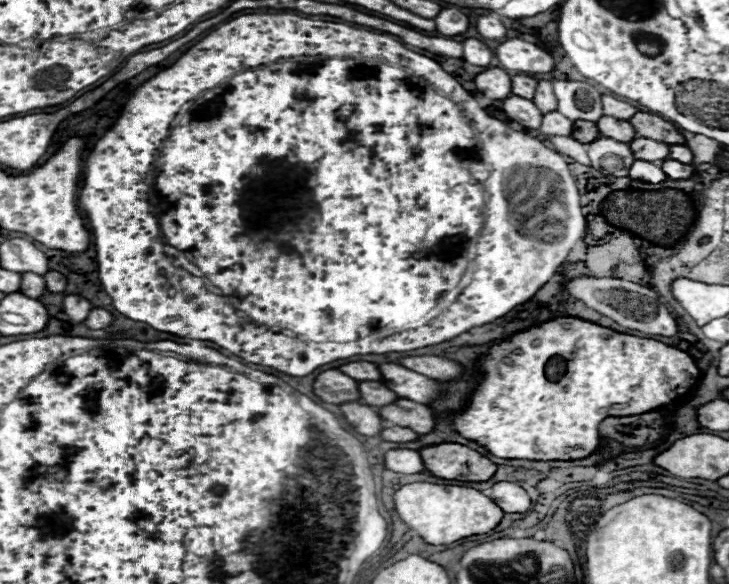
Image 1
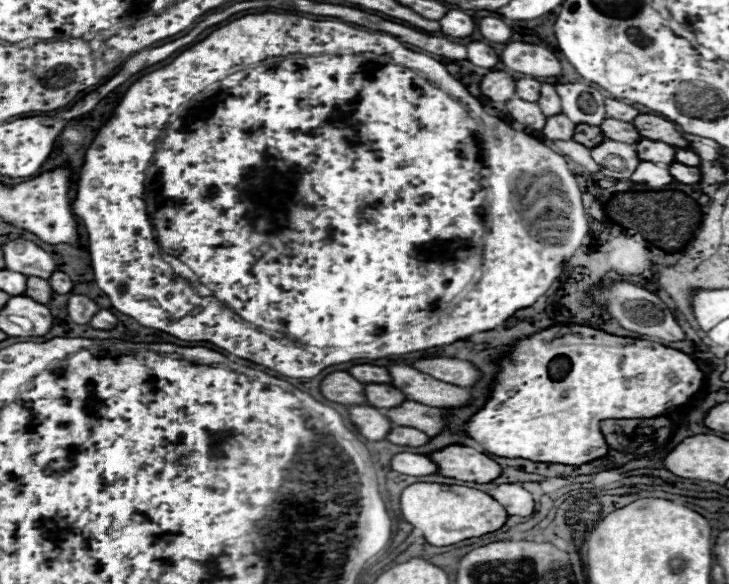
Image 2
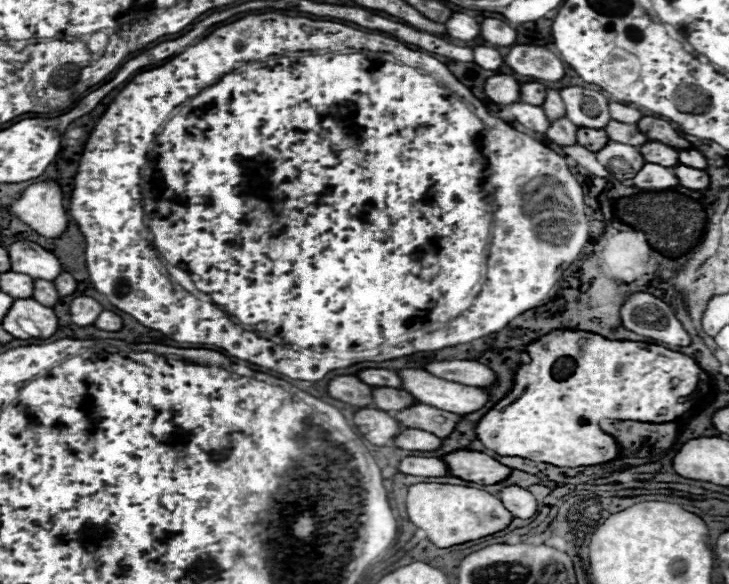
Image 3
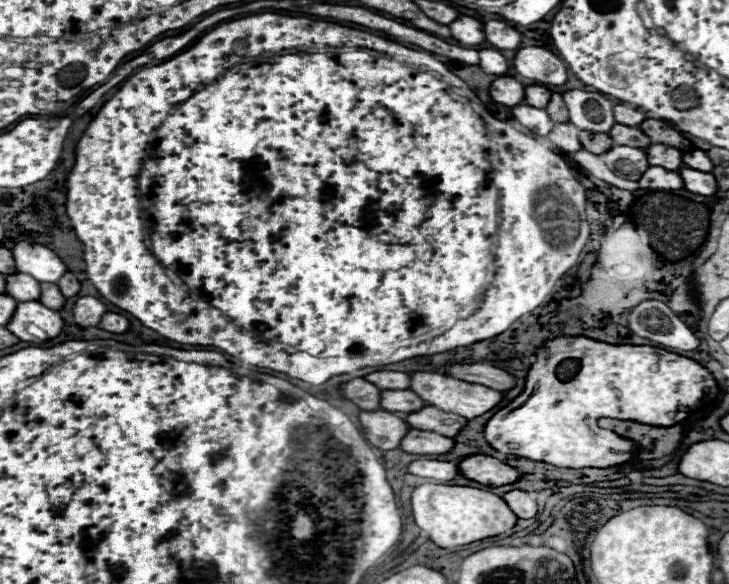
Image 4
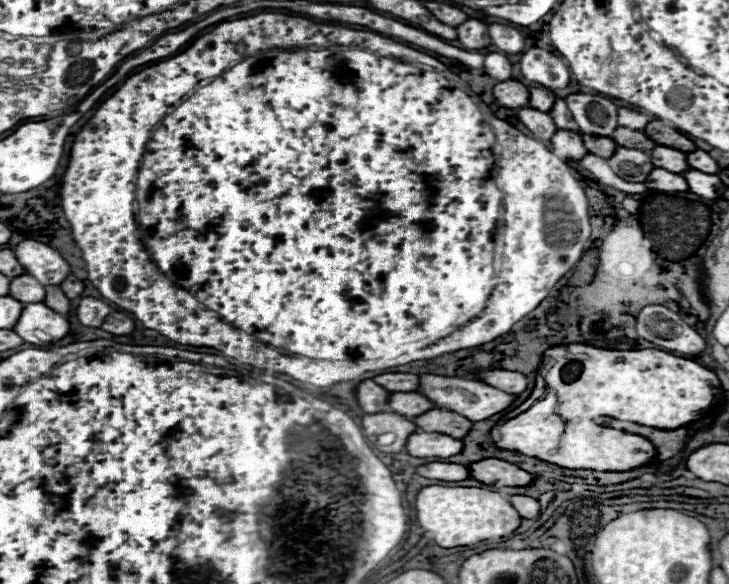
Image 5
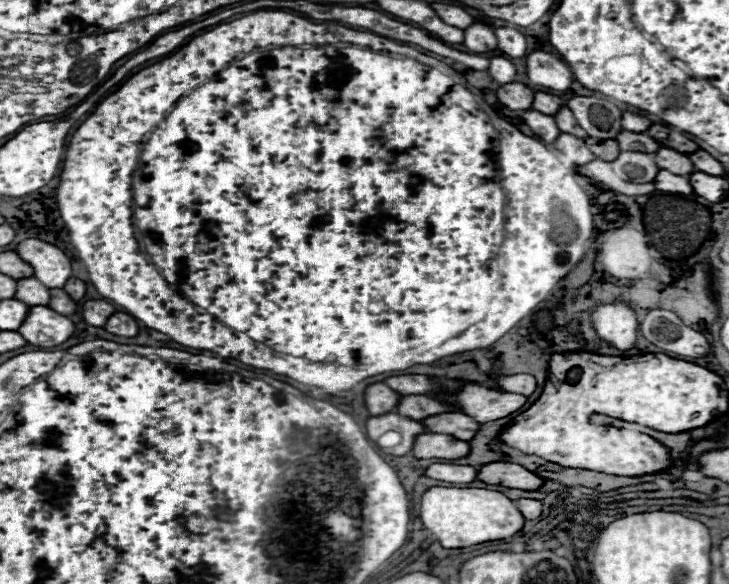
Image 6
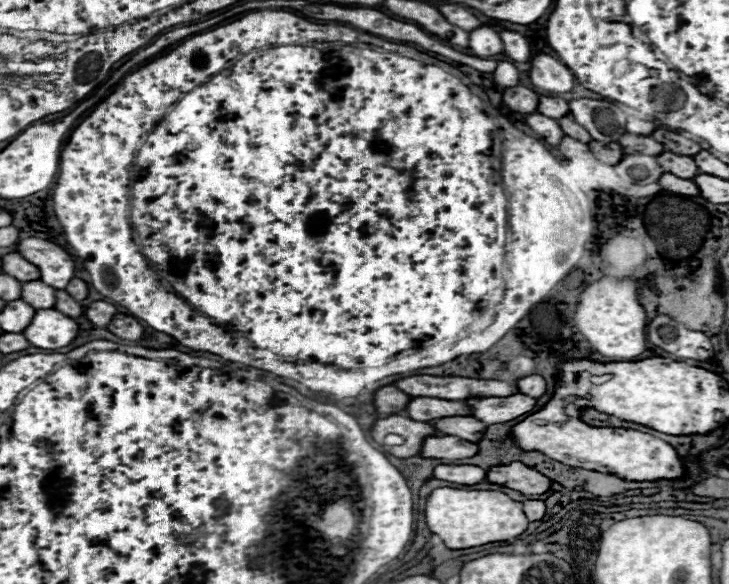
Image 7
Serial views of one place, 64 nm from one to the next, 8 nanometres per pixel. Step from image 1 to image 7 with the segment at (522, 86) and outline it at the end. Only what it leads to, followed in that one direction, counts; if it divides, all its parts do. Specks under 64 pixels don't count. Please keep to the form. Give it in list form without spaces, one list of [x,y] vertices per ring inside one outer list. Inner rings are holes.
[[[542,96],[540,102],[538,102],[538,112],[548,116],[548,118],[564,118],[570,108],[568,108],[568,102],[564,98],[550,98],[550,96]]]

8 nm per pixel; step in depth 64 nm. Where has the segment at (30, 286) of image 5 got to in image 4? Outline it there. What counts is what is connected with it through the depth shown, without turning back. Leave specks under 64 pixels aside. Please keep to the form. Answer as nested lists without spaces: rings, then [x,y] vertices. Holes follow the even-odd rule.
[[[18,272],[6,276],[6,294],[18,302],[40,300],[40,284],[34,278],[28,278],[28,274]]]

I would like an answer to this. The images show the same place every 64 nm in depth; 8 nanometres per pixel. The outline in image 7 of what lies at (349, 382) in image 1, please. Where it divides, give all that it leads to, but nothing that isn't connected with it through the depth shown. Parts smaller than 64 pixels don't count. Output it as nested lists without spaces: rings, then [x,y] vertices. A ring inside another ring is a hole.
[[[384,386],[376,390],[376,408],[380,414],[402,414],[412,400],[410,394],[404,394],[396,386]]]

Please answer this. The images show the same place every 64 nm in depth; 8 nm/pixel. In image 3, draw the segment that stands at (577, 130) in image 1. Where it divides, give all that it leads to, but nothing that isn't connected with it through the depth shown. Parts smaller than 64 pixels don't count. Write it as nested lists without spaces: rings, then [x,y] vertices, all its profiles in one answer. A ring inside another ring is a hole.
[[[578,128],[576,136],[578,144],[584,146],[590,152],[598,152],[608,144],[608,136],[604,130],[594,130],[594,128]]]

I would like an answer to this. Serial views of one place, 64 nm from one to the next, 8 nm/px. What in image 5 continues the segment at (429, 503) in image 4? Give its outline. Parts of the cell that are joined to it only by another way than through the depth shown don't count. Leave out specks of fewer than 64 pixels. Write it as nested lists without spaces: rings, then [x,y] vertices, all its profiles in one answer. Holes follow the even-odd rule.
[[[426,486],[416,498],[418,524],[442,548],[468,546],[488,538],[510,538],[520,526],[520,514],[498,492],[482,488],[452,488],[452,486]]]

